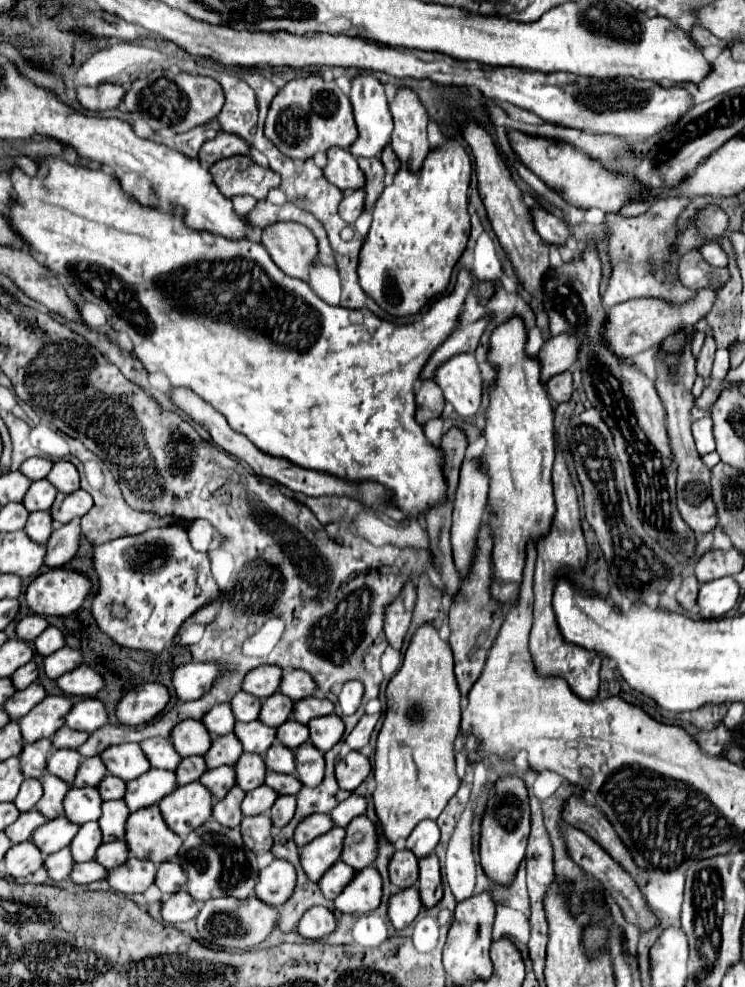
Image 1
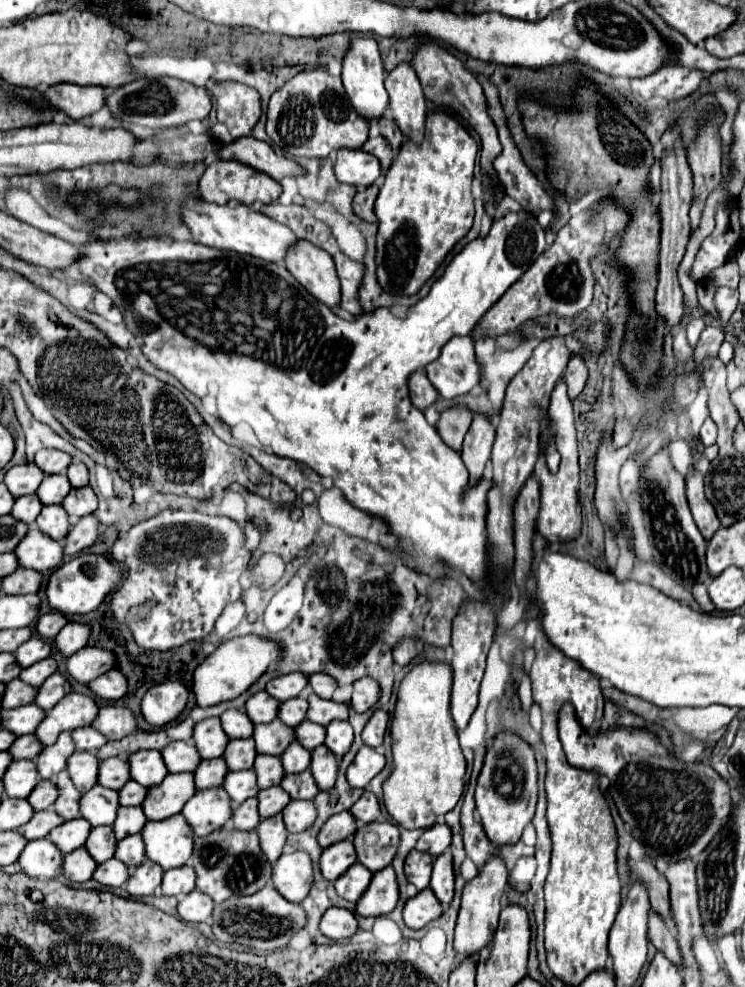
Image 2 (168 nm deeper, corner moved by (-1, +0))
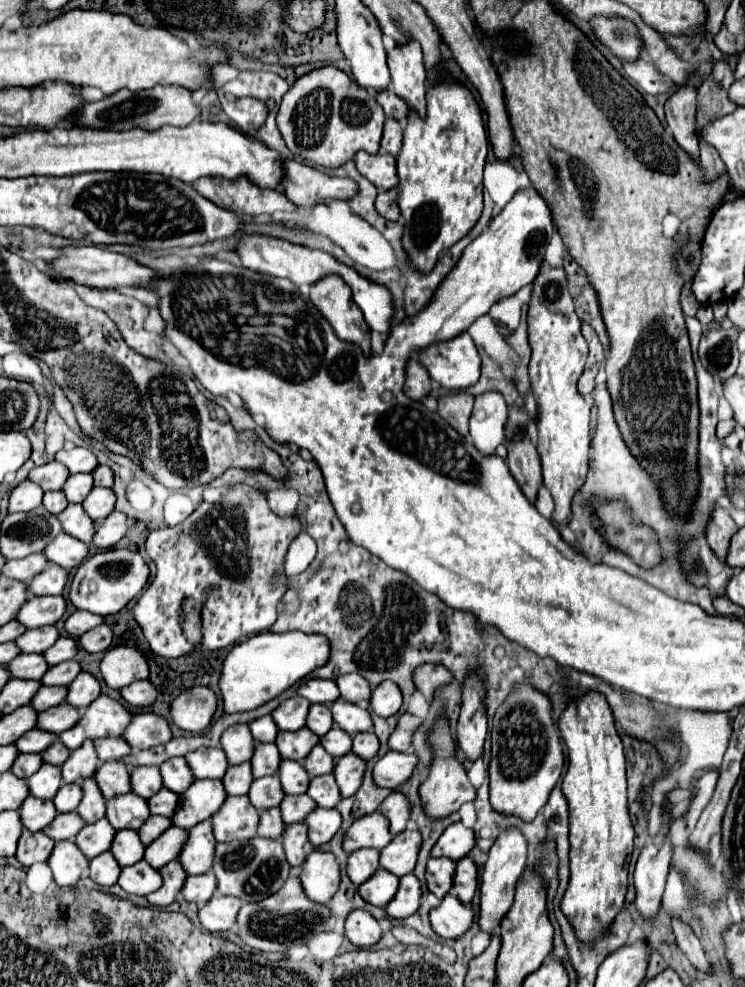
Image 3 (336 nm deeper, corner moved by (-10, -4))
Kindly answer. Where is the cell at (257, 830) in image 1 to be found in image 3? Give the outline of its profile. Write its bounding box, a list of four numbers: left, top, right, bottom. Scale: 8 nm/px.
[281,823,307,867]

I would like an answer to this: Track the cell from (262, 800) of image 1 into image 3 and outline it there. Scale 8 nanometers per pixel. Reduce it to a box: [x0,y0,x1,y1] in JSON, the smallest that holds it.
[279,795,315,825]

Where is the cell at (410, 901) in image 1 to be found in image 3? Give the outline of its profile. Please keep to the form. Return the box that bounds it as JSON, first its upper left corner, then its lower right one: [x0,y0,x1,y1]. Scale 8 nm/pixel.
[429,893,473,939]

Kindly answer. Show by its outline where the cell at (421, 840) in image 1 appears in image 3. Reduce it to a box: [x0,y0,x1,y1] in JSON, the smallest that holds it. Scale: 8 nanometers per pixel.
[431,821,475,861]

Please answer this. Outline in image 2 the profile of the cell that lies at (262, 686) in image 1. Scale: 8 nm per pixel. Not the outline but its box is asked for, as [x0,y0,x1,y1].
[266,673,308,701]

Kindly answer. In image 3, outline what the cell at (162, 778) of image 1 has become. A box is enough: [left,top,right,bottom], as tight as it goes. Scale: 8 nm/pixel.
[171,779,227,829]

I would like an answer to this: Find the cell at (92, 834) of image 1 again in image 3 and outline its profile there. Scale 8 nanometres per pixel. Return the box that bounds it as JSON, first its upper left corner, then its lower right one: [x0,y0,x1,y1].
[109,829,145,867]

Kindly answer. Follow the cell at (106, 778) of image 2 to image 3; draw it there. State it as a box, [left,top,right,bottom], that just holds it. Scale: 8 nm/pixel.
[129,767,163,799]

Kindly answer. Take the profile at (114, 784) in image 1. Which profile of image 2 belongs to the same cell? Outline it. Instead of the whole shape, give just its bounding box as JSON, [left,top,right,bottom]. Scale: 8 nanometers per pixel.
[120,781,148,805]

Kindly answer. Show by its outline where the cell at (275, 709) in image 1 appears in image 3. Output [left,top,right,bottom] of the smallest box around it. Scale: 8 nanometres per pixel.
[305,703,333,735]

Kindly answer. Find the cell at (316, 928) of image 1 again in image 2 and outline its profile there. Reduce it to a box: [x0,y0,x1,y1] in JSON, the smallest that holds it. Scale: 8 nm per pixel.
[320,907,358,941]

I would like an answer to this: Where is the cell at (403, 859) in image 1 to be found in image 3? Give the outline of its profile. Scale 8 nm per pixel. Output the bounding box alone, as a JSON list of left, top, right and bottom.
[425,859,455,897]

